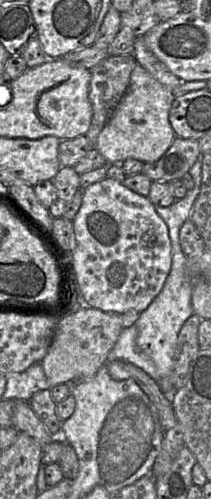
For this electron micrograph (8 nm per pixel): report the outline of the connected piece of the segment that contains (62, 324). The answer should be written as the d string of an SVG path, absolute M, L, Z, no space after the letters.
M89 305L75 307L59 319L52 343L40 361L51 387L73 379L93 378L106 362L122 330L121 314L105 312Z

